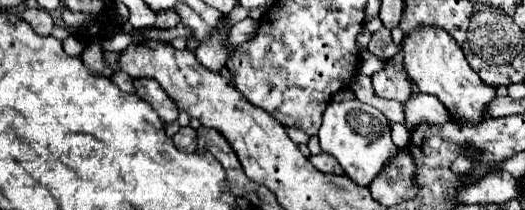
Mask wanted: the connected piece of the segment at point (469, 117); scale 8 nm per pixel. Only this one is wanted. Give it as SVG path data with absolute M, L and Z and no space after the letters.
M417 27L411 35L405 35L401 51L405 71L421 93L435 95L461 123L483 121L483 107L495 97L495 87L479 79L479 75L469 67L461 47L451 35L447 35L447 31L439 27Z

